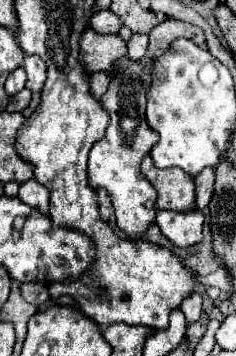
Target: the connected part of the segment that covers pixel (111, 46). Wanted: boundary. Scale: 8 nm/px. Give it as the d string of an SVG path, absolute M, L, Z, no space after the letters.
M87 28L81 38L81 62L91 72L109 70L115 60L127 54L125 40L119 34L99 34Z

